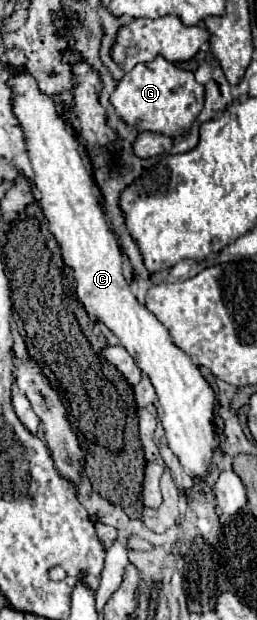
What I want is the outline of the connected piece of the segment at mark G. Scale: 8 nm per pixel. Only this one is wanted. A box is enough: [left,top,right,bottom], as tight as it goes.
[111,56,203,138]

